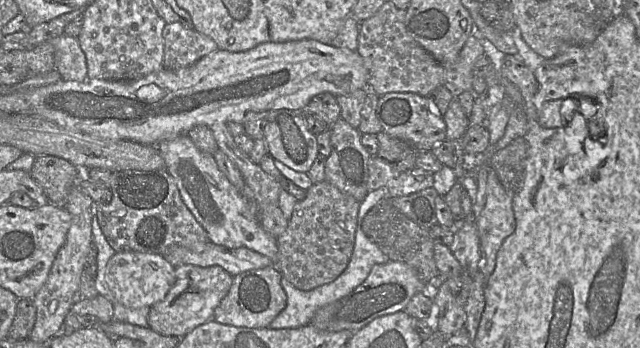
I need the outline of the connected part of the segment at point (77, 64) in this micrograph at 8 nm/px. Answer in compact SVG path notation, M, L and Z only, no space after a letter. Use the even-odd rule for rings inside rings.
M62 34L49 40L55 50L55 69L65 81L88 79L87 60L77 37Z

